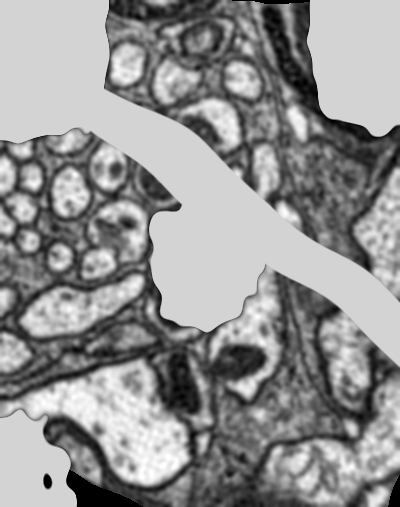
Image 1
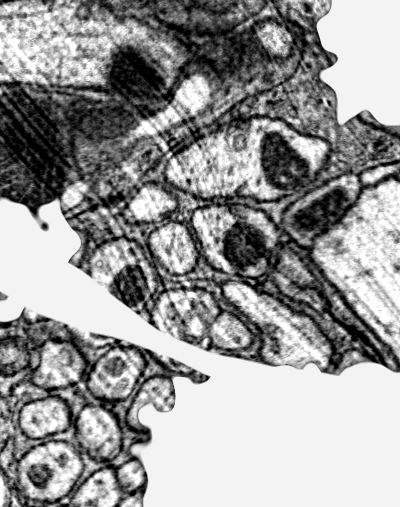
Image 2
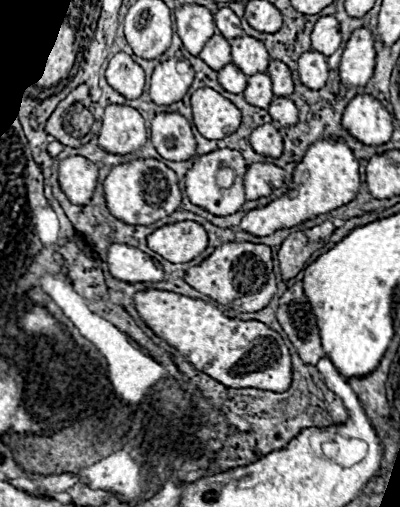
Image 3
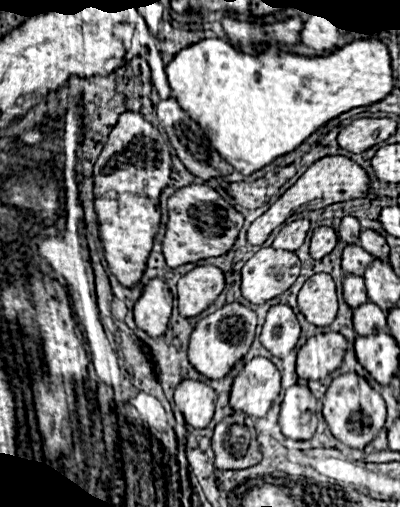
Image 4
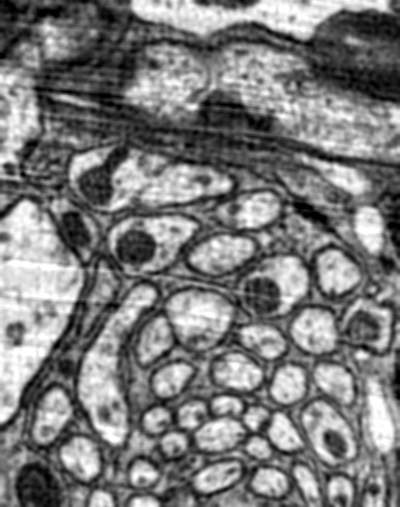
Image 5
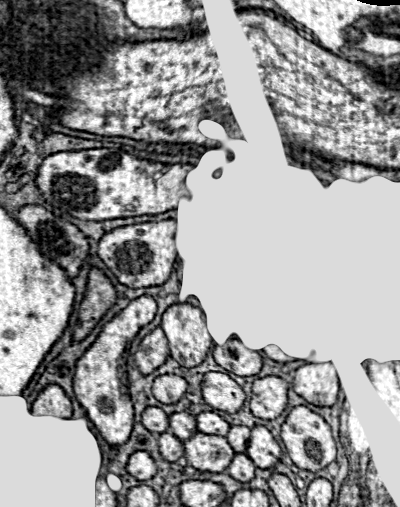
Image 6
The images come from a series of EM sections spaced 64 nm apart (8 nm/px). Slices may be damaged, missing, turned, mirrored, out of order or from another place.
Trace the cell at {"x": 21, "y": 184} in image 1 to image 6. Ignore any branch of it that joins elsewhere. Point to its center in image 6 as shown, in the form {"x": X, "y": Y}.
{"x": 211, "y": 424}

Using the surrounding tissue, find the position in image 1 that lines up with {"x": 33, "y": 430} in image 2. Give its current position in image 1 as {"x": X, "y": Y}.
{"x": 120, "y": 52}

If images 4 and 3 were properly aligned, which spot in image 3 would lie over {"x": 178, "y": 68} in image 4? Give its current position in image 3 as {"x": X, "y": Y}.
{"x": 353, "y": 362}

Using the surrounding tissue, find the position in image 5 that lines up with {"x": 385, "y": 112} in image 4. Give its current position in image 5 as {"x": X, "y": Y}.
{"x": 24, "y": 424}

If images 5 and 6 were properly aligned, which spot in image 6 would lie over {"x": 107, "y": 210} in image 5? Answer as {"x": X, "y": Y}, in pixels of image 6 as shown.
{"x": 99, "y": 217}

